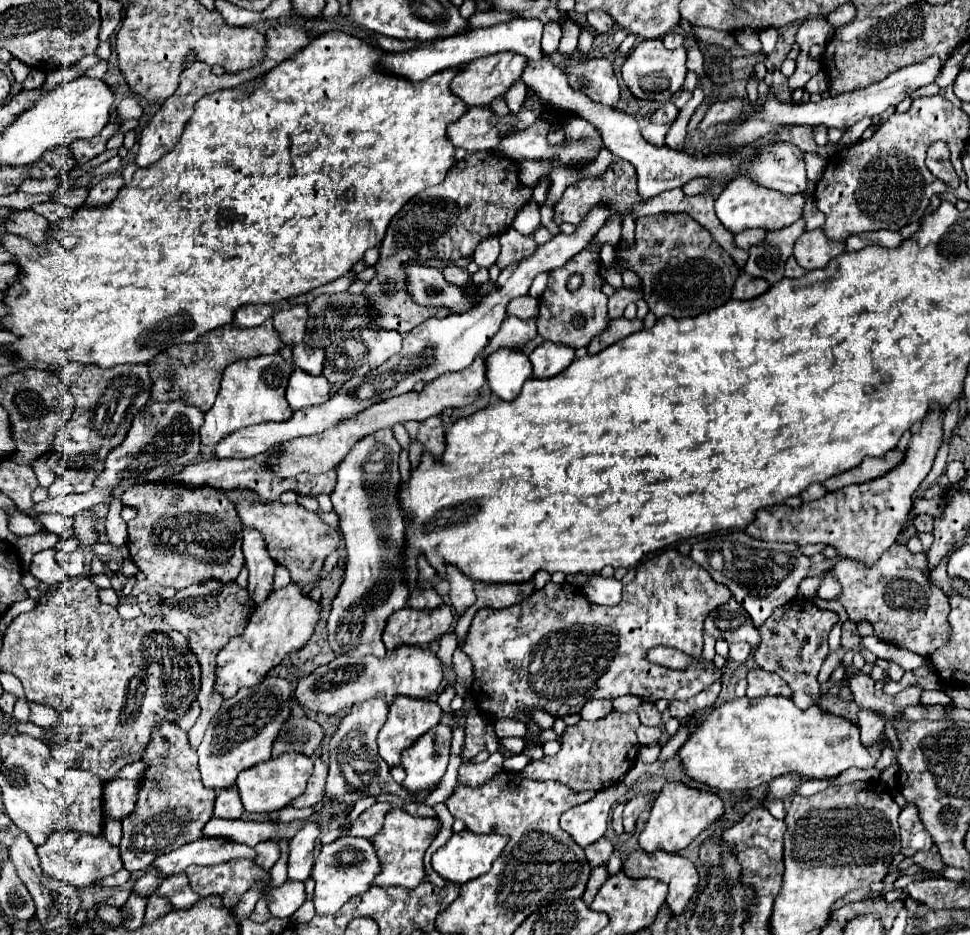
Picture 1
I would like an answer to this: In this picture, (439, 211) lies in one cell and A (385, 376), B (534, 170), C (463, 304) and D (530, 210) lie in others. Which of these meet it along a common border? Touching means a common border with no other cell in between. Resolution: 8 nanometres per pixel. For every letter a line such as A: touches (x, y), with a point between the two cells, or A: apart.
A: touches (427, 319)
B: touches (519, 177)
C: touches (419, 303)
D: touches (519, 211)

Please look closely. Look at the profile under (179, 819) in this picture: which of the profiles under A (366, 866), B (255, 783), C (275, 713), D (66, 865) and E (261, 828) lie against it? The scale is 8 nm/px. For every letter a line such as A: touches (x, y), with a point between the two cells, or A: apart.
A: apart
B: apart
C: touches (201, 774)
D: touches (120, 856)
E: touches (206, 823)

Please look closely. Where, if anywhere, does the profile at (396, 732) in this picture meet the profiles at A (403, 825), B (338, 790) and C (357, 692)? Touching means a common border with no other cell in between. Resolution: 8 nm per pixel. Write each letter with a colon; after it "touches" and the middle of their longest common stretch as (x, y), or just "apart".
A: apart
B: touches (377, 737)
C: touches (408, 696)

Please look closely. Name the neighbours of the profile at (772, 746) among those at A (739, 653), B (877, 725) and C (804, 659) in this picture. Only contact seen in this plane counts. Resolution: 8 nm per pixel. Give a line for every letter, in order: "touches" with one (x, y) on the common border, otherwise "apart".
A: apart
B: touches (863, 741)
C: touches (800, 706)

